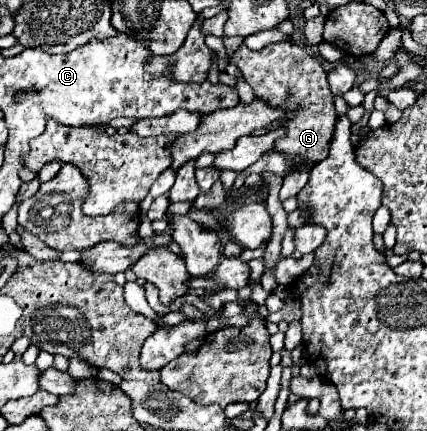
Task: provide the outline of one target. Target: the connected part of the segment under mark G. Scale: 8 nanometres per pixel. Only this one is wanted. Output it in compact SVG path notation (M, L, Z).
M291 41L271 43L261 51L251 51L241 45L233 53L233 63L239 67L245 81L253 87L255 95L261 101L267 101L267 105L281 107L285 113L291 113L289 119L281 121L285 127L285 137L275 141L275 151L287 155L289 159L295 159L297 167L311 167L323 161L329 155L329 143L339 119L323 63L311 51L307 51L305 45Z

